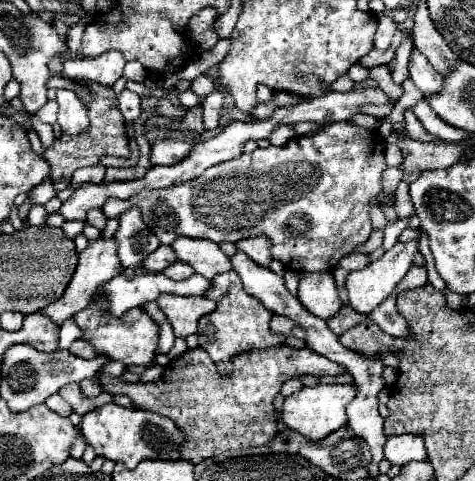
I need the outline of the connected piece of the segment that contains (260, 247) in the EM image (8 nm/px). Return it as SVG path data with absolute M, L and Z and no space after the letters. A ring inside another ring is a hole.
M258 237L258 239L244 239L238 241L236 247L246 253L252 261L256 261L260 267L270 267L270 245L266 237Z

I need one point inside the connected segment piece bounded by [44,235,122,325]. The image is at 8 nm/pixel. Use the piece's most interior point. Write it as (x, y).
(99, 262)

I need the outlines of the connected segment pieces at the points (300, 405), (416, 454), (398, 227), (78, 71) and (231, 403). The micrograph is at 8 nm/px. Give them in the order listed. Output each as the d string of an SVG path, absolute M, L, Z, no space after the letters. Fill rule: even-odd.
M316 385L316 387L302 387L298 393L290 395L284 401L280 419L286 423L288 429L304 435L308 441L318 443L330 433L338 431L346 425L346 405L356 397L354 385Z
M396 435L388 437L384 455L392 465L406 465L410 461L426 461L428 453L420 435Z
M410 217L397 220L395 223L388 223L384 230L383 248L385 251L391 249L398 242L402 231L408 227Z
M120 51L104 53L92 59L66 59L64 77L112 86L122 77L124 65L126 61Z
M282 345L280 349L264 349L264 351L252 351L252 353L240 353L240 357L232 357L234 371L228 377L220 377L216 373L216 365L212 365L208 353L202 349L190 349L182 357L178 357L162 375L160 381L156 383L128 383L120 377L104 377L98 375L98 383L104 389L104 393L110 395L126 395L134 401L136 407L148 409L154 413L160 413L168 419L172 419L178 429L184 429L186 433L186 443L182 445L182 453L192 461L200 463L210 457L218 457L224 451L230 449L248 449L248 447L260 447L266 445L274 435L276 435L276 411L272 405L272 399L280 393L280 387L284 381L292 377L302 377L302 375L342 375L346 373L344 365L332 363L318 353L312 353L312 349L292 349L288 345Z

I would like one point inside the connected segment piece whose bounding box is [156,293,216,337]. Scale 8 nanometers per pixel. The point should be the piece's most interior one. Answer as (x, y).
(183, 313)

